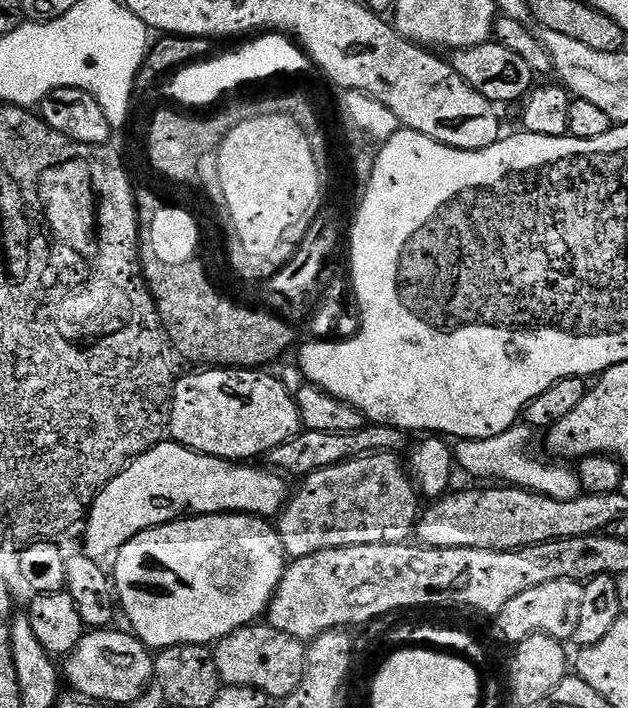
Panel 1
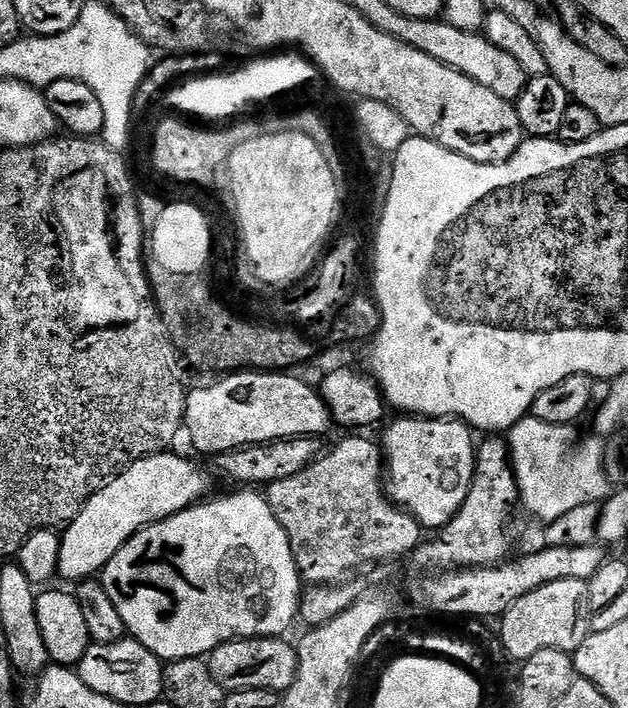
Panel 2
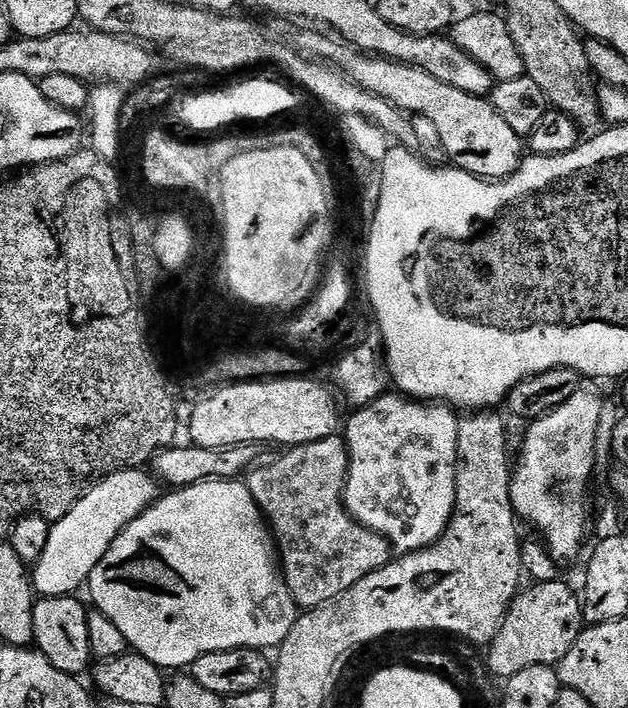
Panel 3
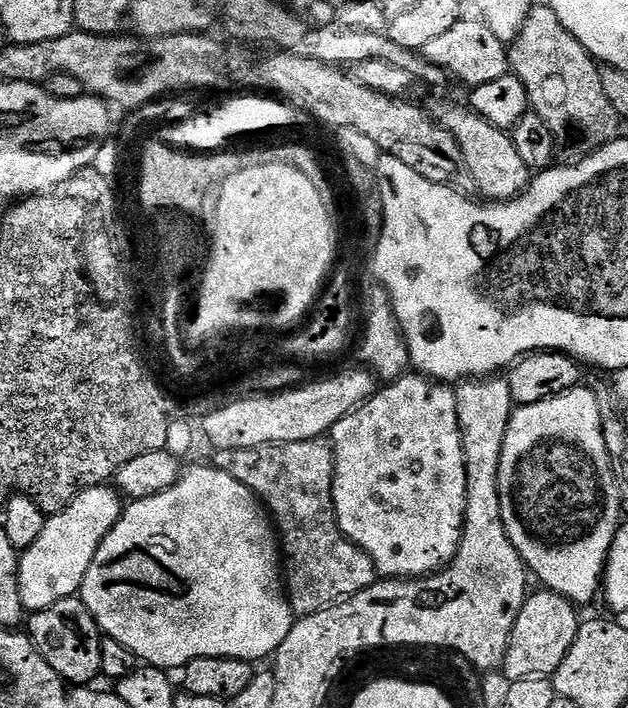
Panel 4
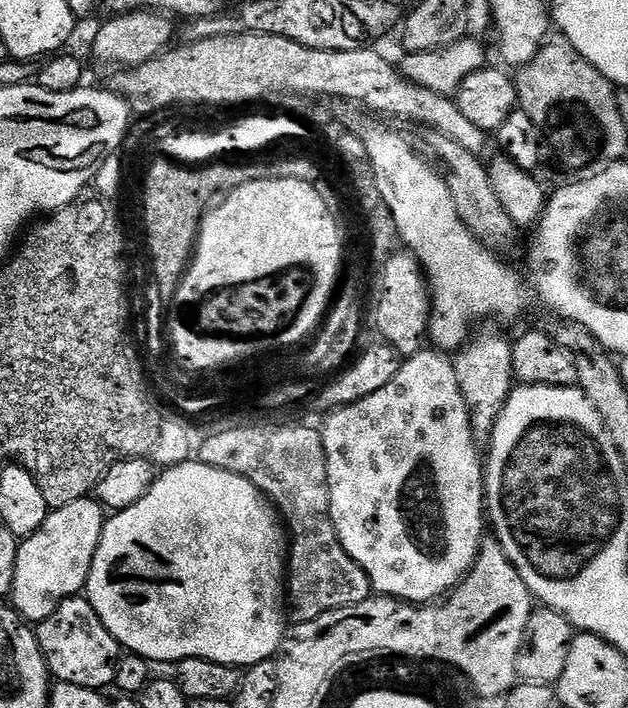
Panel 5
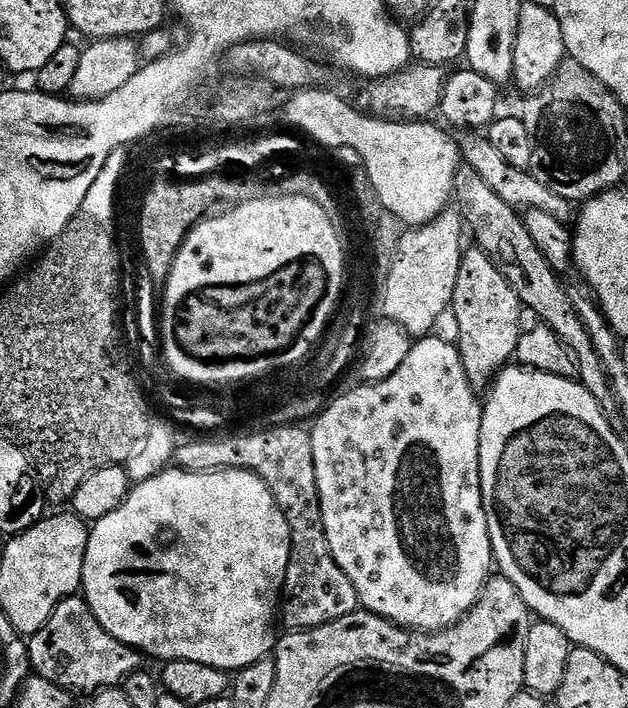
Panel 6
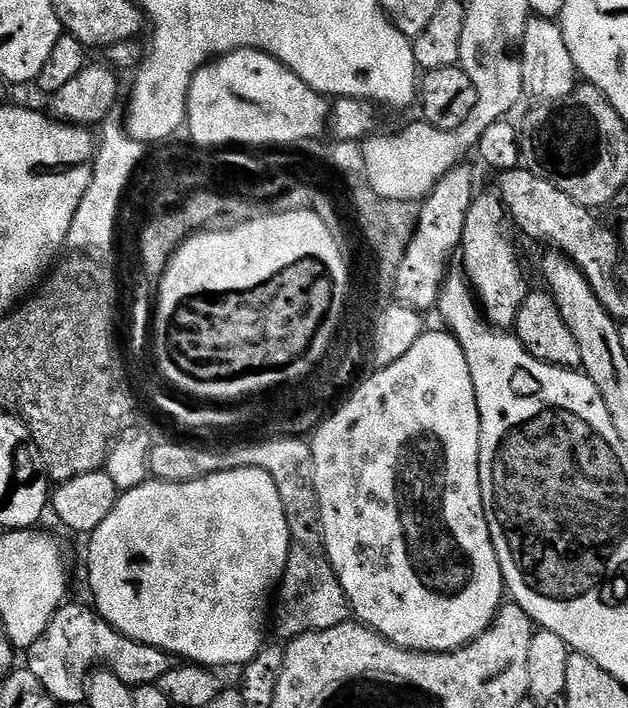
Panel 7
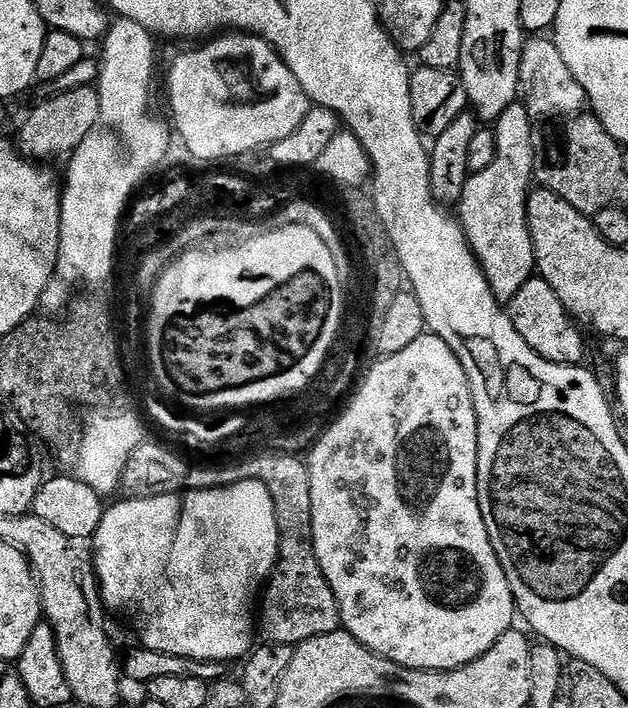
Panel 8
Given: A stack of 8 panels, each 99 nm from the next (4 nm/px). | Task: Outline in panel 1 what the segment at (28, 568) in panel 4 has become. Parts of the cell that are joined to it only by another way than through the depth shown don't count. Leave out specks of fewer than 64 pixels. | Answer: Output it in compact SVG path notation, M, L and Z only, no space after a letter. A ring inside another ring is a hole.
M175 442L155 444L97 494L83 525L83 555L103 561L103 556L119 552L139 532L181 518L225 514L279 517L290 495L289 481L275 470L256 466L252 462L207 456Z

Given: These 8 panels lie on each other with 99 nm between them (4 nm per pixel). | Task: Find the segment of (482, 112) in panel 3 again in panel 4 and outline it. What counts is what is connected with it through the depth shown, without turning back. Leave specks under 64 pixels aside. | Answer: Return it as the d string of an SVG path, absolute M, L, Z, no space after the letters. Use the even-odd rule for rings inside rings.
M464 106L464 108L448 108L441 116L438 116L438 120L439 123L443 124L445 130L458 142L464 155L464 161L468 163L471 179L476 179L477 186L488 195L485 197L489 201L503 202L512 200L528 187L530 183L530 169L526 166L526 162L522 162L522 157L518 154L511 135L505 129L495 128L490 122L486 122L486 118L482 118L468 106Z

